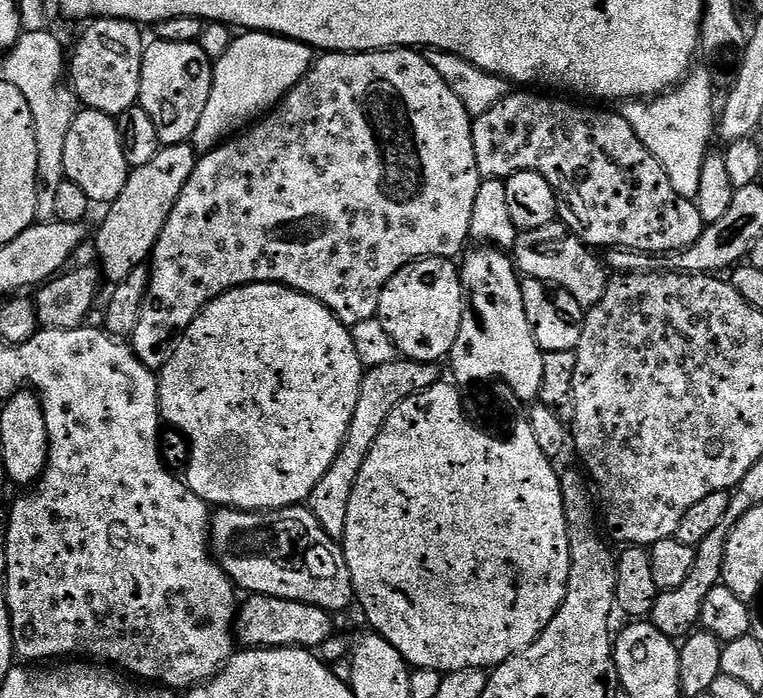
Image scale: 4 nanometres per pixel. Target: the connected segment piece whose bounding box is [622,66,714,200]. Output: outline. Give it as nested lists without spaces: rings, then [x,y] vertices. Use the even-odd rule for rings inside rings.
[[[696,66],[675,88],[651,98],[636,98],[625,103],[622,114],[630,126],[634,126],[634,134],[642,138],[646,150],[662,162],[662,170],[666,170],[666,178],[670,178],[670,186],[682,198],[695,200],[698,194],[698,181],[702,178],[702,162],[710,151],[712,136],[714,140],[714,108],[712,112],[712,73],[707,67]]]

